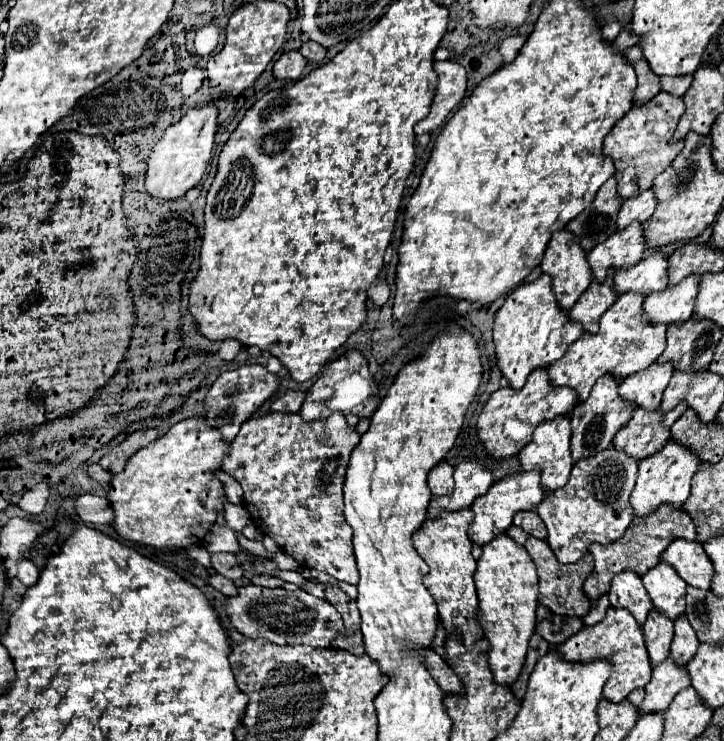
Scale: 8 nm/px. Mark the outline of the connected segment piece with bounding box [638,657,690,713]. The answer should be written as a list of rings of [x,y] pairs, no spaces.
[[[672,657],[662,661],[652,669],[652,679],[644,687],[646,697],[642,705],[638,707],[640,713],[654,713],[654,711],[664,711],[672,703],[674,695],[690,685],[688,671],[674,663]]]

